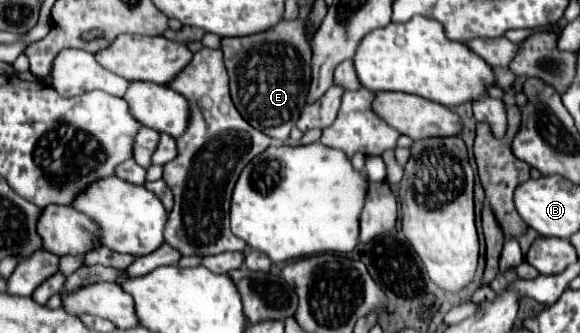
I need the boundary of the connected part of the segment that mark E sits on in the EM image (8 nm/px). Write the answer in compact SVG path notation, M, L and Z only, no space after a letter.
M280 20L274 28L254 36L224 38L222 52L230 76L230 94L242 118L266 136L284 142L308 96L312 48L304 32L304 22Z

